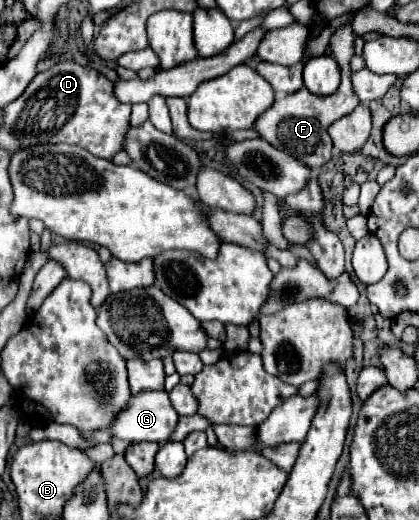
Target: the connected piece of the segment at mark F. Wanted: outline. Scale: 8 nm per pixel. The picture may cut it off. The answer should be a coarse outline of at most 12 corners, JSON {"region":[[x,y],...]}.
{"region":[[350,22],[330,38],[332,96],[302,88],[256,120],[260,138],[310,168],[330,160],[326,128],[360,104]]}

